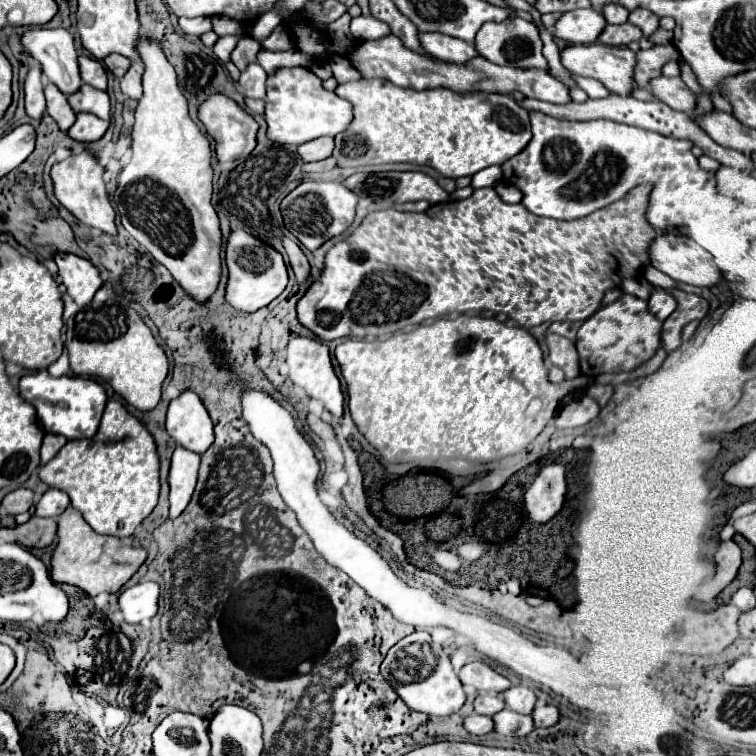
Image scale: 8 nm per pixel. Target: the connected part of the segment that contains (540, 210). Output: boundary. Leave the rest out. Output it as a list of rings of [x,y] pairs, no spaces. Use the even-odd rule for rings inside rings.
[[[529,113],[533,139],[523,153],[511,157],[501,165],[503,181],[515,185],[523,193],[523,205],[539,217],[559,221],[581,219],[601,209],[633,185],[655,185],[649,195],[647,221],[655,229],[673,229],[693,223],[695,209],[689,203],[711,203],[711,219],[719,221],[721,211],[733,201],[717,195],[715,175],[697,165],[691,153],[693,143],[687,139],[673,139],[647,131],[641,127],[615,123],[609,119],[595,121],[563,121],[543,113]]]

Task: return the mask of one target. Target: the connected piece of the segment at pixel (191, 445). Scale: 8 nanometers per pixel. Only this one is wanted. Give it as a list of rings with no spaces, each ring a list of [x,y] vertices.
[[[193,391],[181,393],[181,397],[169,403],[167,433],[177,445],[203,455],[215,441],[213,421],[201,399]]]

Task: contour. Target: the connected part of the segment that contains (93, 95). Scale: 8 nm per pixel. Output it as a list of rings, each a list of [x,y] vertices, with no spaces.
[[[83,85],[77,93],[69,97],[73,113],[93,113],[99,119],[109,119],[109,95],[91,85]]]

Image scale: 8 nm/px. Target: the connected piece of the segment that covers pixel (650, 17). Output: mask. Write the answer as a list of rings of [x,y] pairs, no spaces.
[[[635,9],[629,15],[629,23],[637,25],[643,31],[643,37],[649,37],[659,27],[659,17],[647,9]]]

